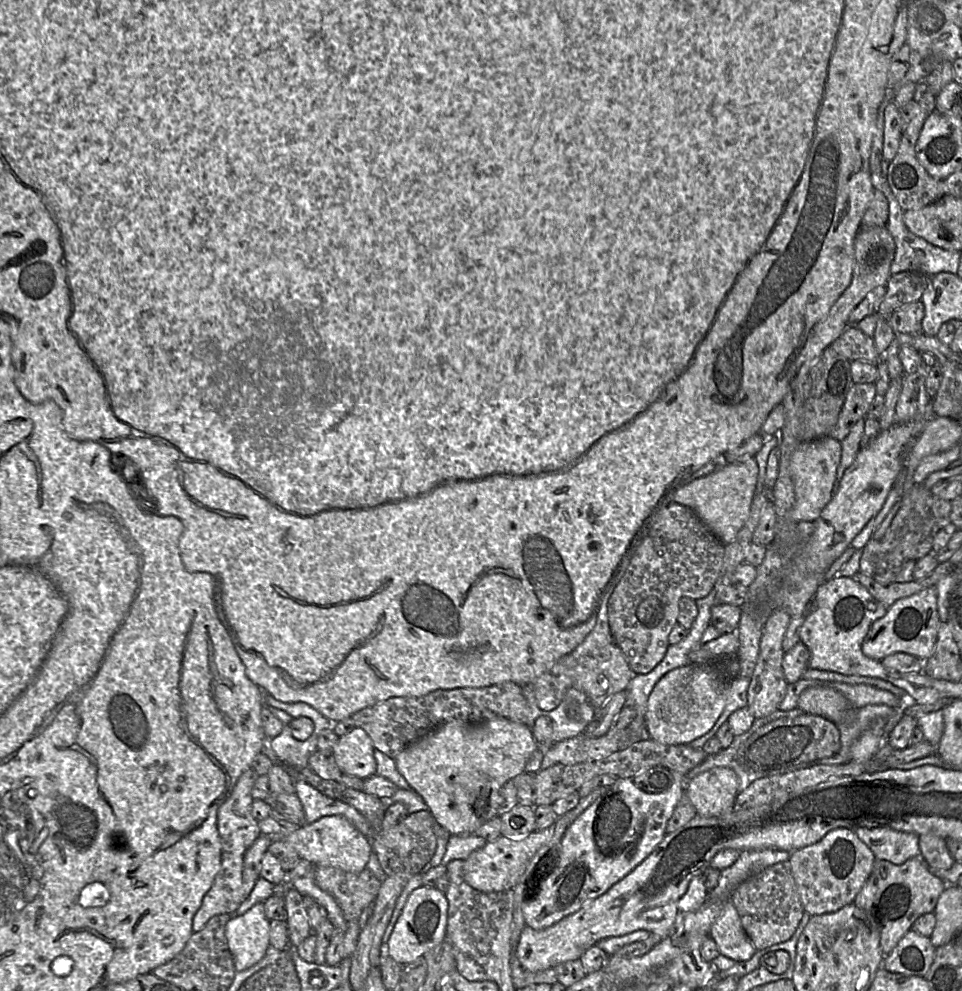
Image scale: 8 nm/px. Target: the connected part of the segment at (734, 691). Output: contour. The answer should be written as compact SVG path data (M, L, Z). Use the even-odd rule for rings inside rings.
M736 677L731 679L727 685L727 700L725 708L714 724L714 726L702 737L693 740L688 745L695 749L700 749L713 736L719 728L727 721L735 711L747 706L747 690L750 684L748 677Z

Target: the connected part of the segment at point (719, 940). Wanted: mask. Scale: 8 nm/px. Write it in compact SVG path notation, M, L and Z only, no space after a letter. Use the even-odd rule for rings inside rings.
M731 901L723 904L722 912L710 928L710 937L717 944L721 955L736 962L749 960L757 951L747 936Z

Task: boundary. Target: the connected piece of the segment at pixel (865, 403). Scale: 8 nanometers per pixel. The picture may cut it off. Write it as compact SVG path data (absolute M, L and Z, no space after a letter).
M854 383L846 396L838 421L829 437L841 442L850 433L855 423L866 417L876 394L875 383Z

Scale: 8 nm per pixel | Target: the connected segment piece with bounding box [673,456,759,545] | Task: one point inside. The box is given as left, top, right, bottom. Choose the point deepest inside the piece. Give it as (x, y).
(722, 500)

